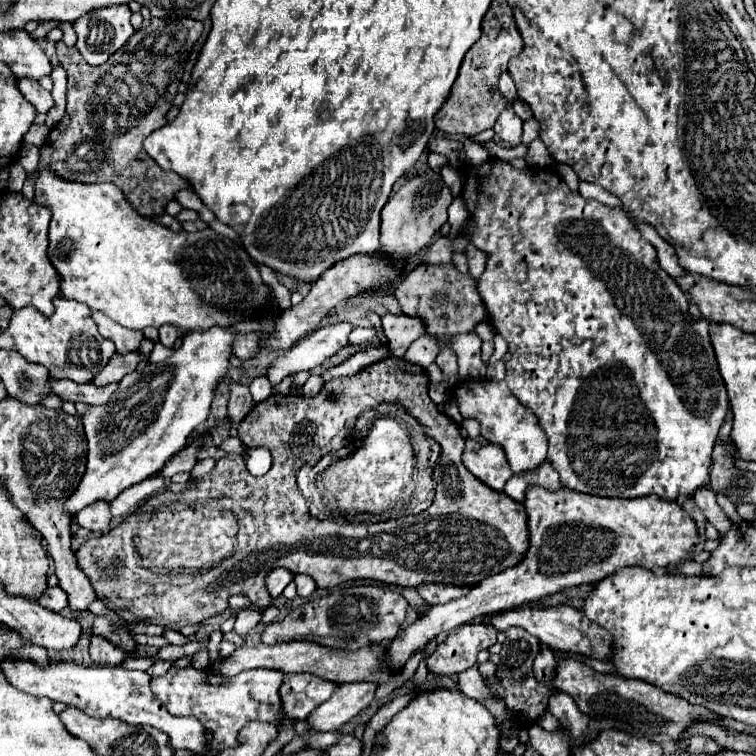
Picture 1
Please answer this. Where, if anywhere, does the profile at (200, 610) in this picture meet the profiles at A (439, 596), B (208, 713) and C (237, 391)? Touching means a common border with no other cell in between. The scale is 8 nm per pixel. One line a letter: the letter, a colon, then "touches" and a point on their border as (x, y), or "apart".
A: touches (443, 582)
B: apart
C: touches (245, 415)

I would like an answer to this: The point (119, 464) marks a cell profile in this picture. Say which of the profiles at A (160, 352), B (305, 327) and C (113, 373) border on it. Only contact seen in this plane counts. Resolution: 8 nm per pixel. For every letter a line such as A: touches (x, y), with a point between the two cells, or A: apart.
A: touches (161, 361)
B: touches (273, 327)
C: touches (126, 374)

